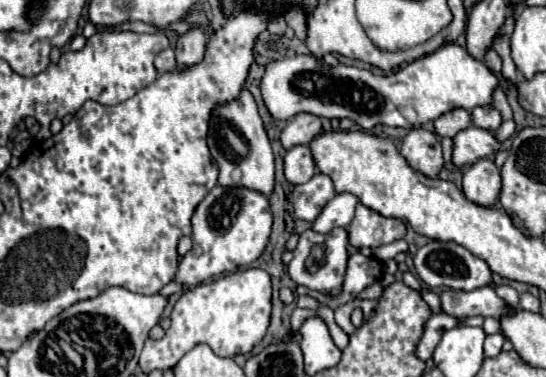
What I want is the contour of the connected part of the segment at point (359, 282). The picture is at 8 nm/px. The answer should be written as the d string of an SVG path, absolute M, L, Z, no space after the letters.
M352 254L348 260L348 270L346 270L346 278L344 278L344 286L342 286L342 294L340 298L328 298L326 294L308 290L306 286L298 286L296 294L300 296L312 296L316 298L322 306L328 308L338 308L346 302L356 300L356 296L368 288L370 284L374 284L376 280L380 280L384 274L384 262L374 258L374 256L362 256L362 254Z

